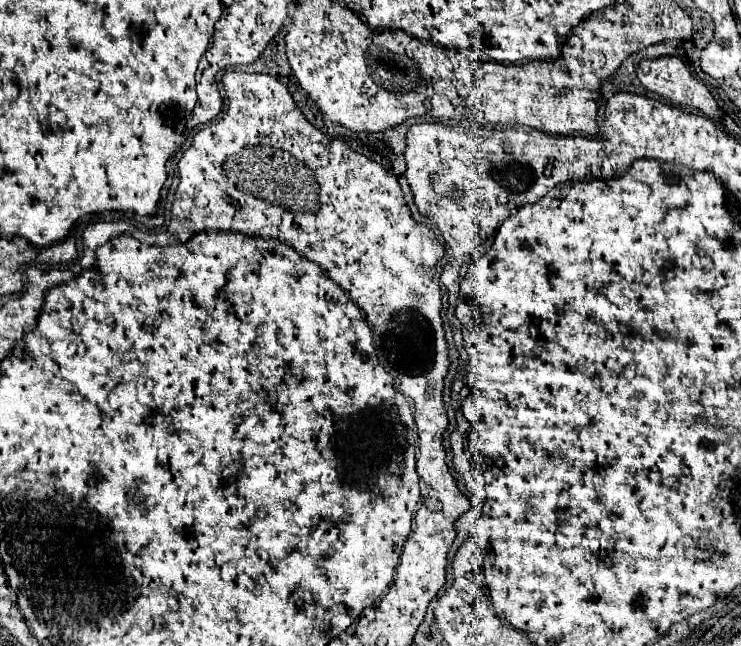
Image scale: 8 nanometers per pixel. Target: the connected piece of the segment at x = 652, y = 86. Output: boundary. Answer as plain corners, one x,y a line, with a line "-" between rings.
690,39
680,40
665,40
662,43
658,43
654,46
650,47
666,47
666,49
662,49
662,51
656,51
656,59
649,59
655,57
646,57
640,65
638,65
638,69
636,69
636,75
638,75
638,80
648,91
652,91
652,93
656,93
656,95
662,95
662,97
666,97
666,99
670,99
670,101
674,101
674,105
678,105
678,107
688,107
688,109
694,109
694,111
700,111
700,113
704,113
708,119
712,119
712,121
718,121
720,117
722,117
722,111
720,111
720,107
716,105
716,101
714,101
714,97
712,97
712,93
700,83
700,81
696,81
692,75
690,75
690,71
688,71
688,67
686,67
686,63
680,59
680,57
674,57
674,55
678,56
688,56
683,48
683,42
686,41
689,43
695,51
701,54
709,43
690,43

